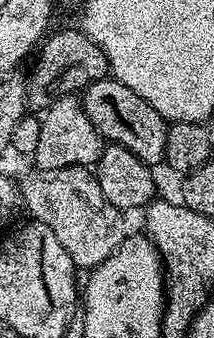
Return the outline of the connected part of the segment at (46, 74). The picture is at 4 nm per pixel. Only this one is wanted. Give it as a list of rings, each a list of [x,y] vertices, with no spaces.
[[[67,28],[63,32],[50,31],[36,49],[37,61],[33,73],[28,73],[25,99],[30,109],[44,110],[61,96],[80,93],[90,84],[106,79],[110,75],[109,63],[103,50],[84,31]]]

